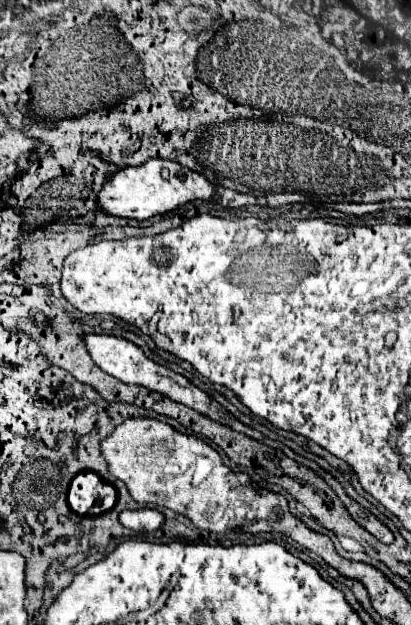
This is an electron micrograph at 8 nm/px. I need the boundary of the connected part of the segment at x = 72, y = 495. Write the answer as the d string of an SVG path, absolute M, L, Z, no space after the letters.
M94 471L76 475L68 489L68 505L78 515L102 515L114 507L116 497L112 483L100 479Z

